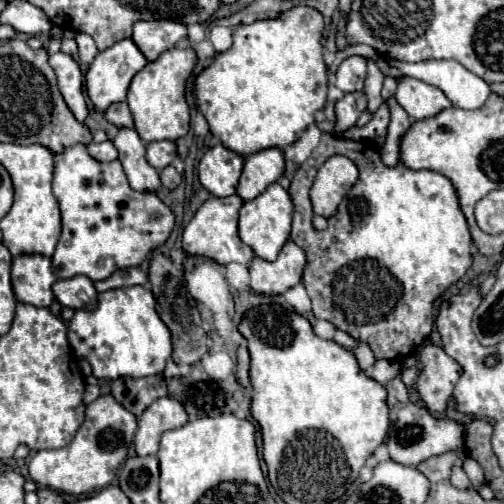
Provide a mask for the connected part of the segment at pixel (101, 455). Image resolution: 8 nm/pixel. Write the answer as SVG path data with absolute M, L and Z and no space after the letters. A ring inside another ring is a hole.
M104 394L86 406L86 418L72 438L72 442L58 450L40 450L30 462L30 478L42 486L48 486L66 494L90 494L108 486L128 456L136 432L136 416L116 402L112 394Z

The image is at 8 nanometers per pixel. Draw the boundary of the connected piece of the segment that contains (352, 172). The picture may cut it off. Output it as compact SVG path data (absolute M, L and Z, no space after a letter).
M330 156L318 170L316 180L310 190L310 200L314 214L332 216L344 194L354 186L358 178L358 168L346 156Z

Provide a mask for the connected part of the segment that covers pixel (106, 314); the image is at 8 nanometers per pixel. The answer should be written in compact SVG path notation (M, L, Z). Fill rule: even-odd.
M144 286L118 288L98 294L98 306L94 310L76 310L74 318L68 324L68 340L78 358L86 358L92 364L92 374L96 378L144 378L152 374L161 374L172 354L170 330L160 320L154 310L156 300L150 290Z

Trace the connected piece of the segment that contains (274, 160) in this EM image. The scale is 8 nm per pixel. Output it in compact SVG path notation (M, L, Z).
M278 148L248 154L244 158L244 170L236 194L244 202L248 202L260 196L268 188L268 184L276 182L282 174L284 174L284 156Z

